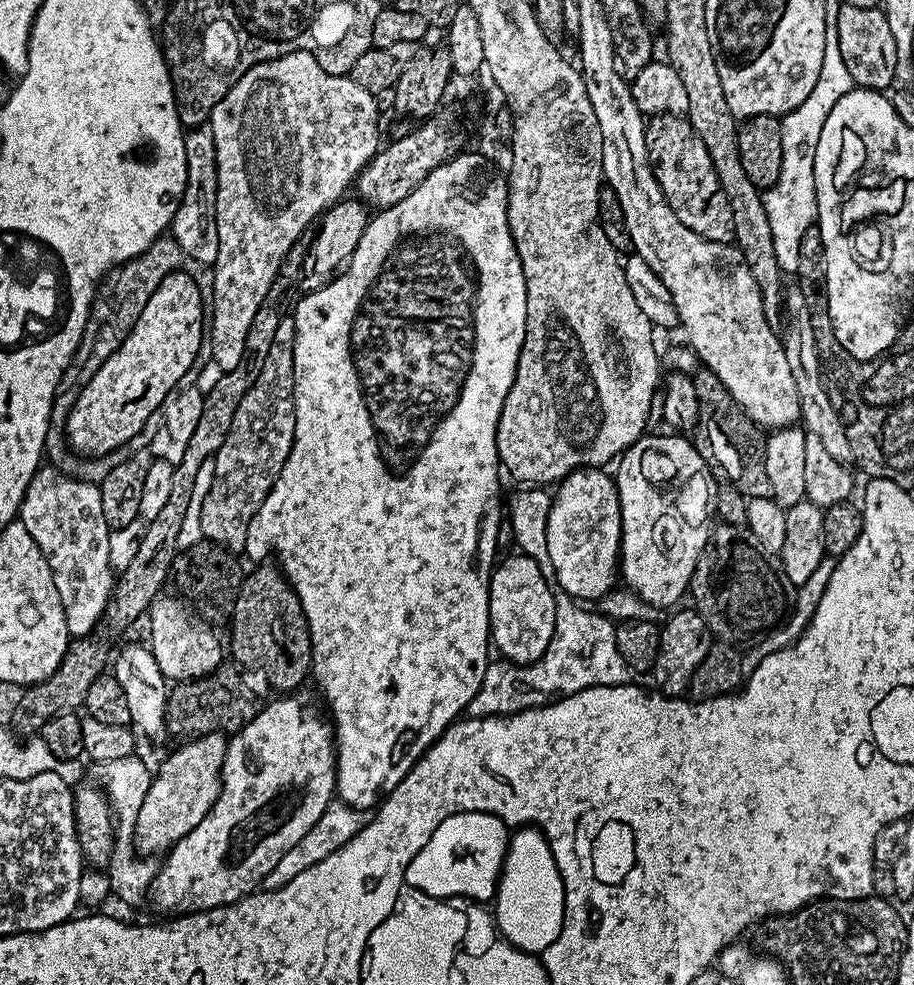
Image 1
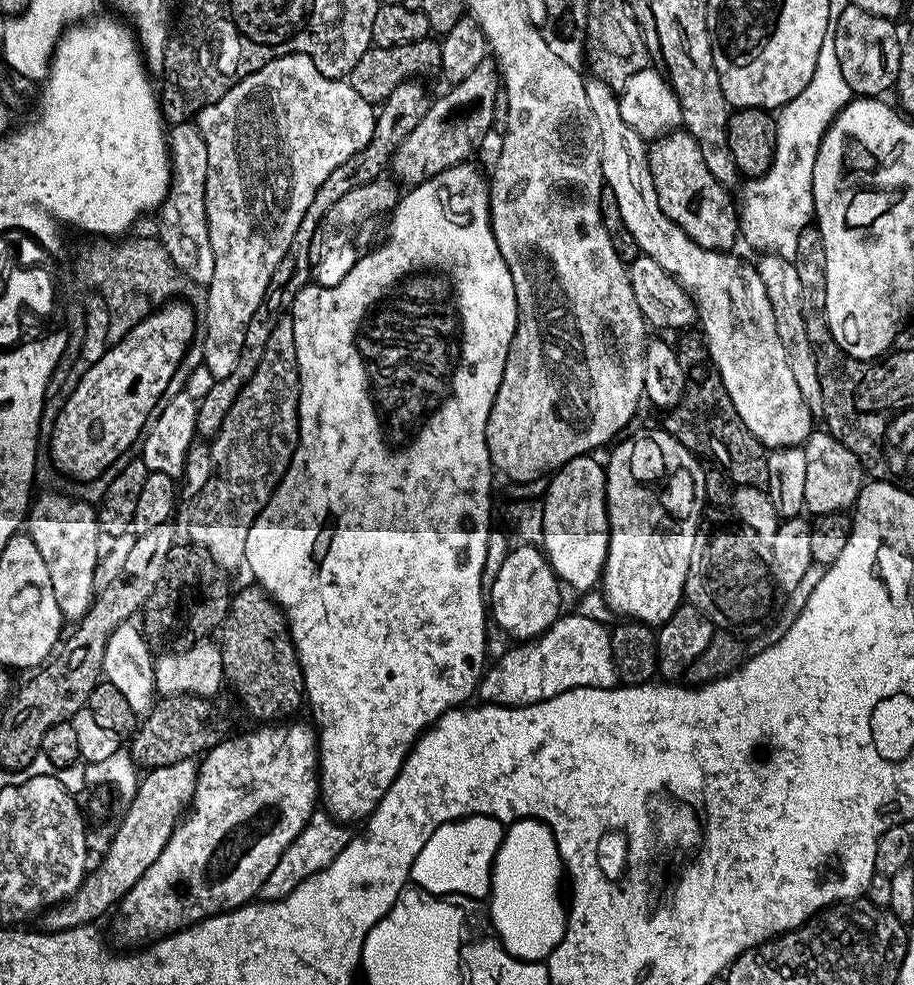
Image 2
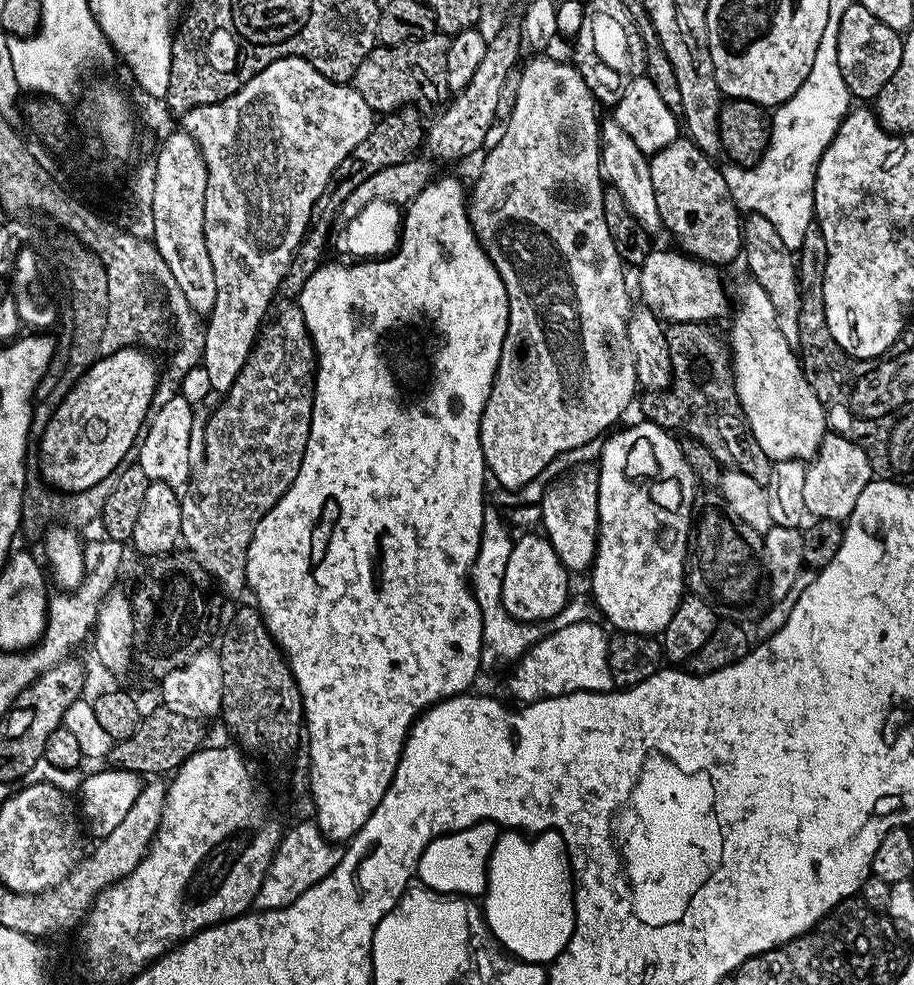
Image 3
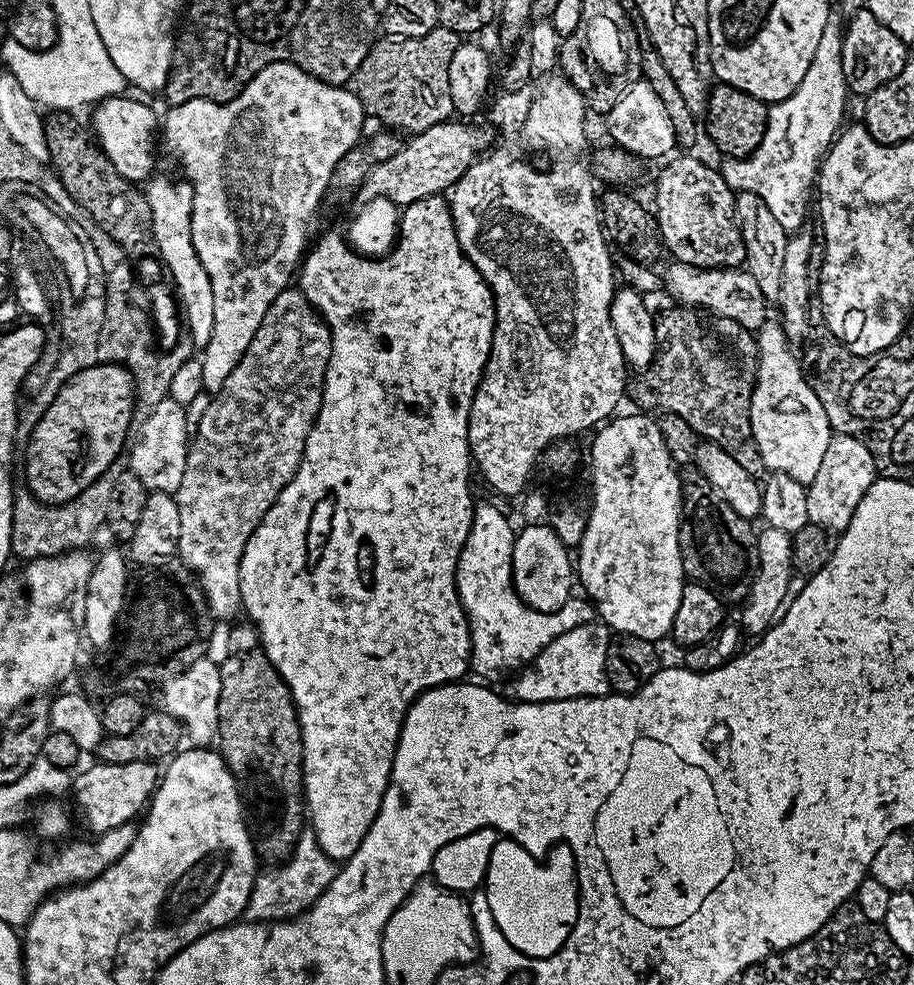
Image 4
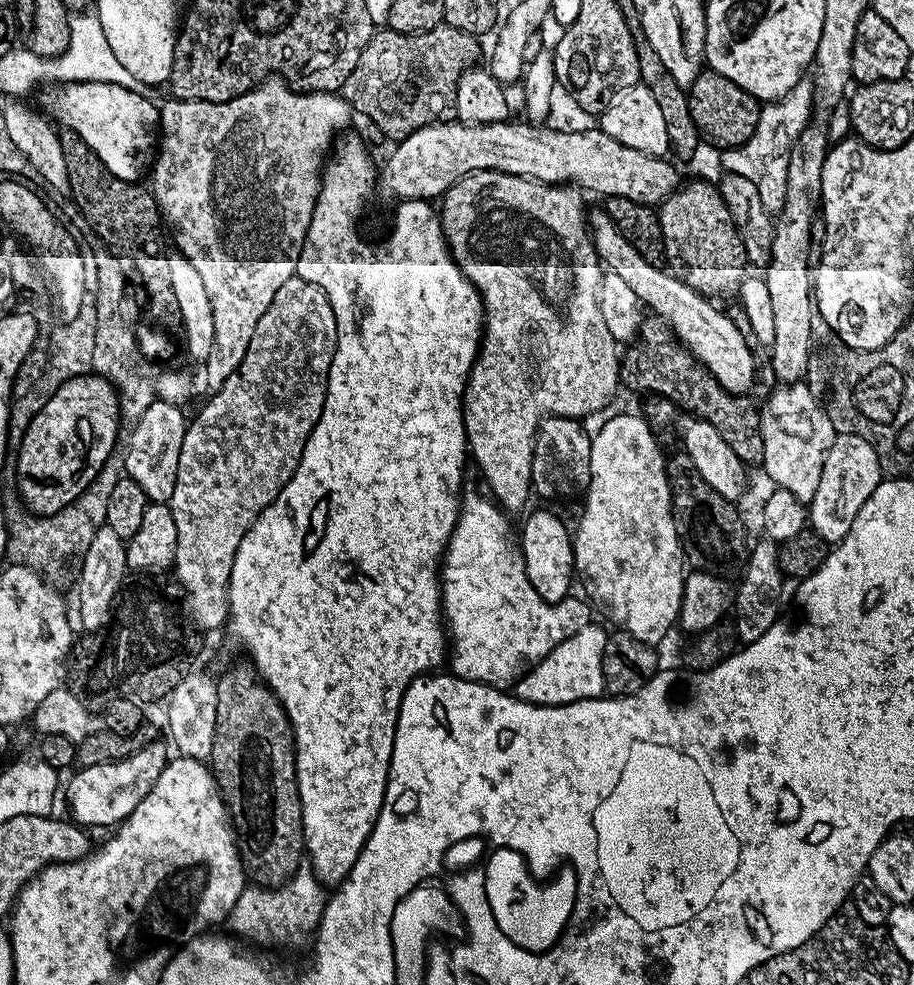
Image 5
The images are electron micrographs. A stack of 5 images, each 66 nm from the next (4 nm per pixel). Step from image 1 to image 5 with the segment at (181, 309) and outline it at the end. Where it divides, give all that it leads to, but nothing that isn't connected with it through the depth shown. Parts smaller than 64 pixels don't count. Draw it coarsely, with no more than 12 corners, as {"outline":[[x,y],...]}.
{"outline":[[70,378],[16,463],[29,512],[74,502],[116,446],[120,396]]}

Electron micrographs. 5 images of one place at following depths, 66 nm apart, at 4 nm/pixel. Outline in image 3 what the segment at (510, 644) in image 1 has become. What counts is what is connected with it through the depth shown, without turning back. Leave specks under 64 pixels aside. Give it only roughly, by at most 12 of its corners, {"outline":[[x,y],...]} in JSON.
{"outline":[[543,534],[517,539],[502,602],[524,624],[551,622],[570,573]]}

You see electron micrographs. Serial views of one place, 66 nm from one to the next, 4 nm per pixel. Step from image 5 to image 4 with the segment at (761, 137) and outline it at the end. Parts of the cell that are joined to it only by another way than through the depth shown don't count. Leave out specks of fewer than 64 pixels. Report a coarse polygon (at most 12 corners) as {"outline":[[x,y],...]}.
{"outline":[[842,20],[769,107],[758,150],[718,164],[789,234],[846,120]]}

